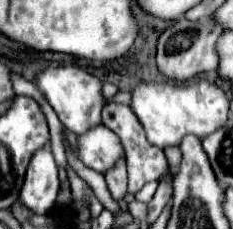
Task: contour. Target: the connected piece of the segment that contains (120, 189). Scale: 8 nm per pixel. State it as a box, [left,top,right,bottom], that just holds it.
[105,157,127,213]

